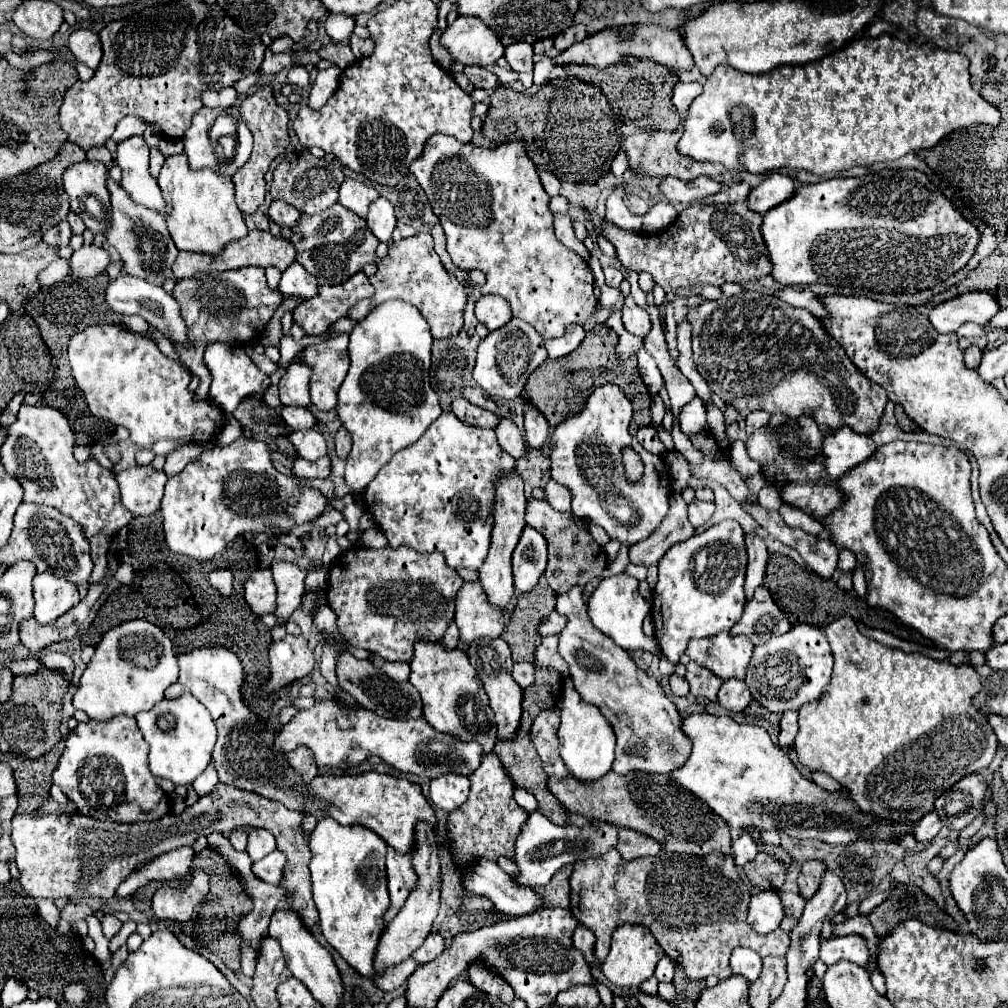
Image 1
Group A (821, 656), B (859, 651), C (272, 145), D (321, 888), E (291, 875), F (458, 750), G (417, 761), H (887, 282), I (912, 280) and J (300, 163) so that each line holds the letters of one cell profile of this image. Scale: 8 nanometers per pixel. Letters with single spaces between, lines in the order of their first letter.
A
B
C
D
E
F G
H I
J

